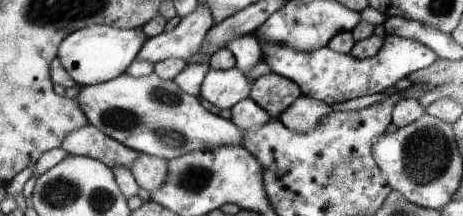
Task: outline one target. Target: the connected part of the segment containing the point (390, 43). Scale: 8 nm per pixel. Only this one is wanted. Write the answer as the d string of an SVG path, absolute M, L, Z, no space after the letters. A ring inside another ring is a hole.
M250 32L262 46L263 60L275 74L294 80L302 90L303 95L322 100L328 105L348 102L354 98L384 93L386 88L394 86L414 72L429 68L439 60L438 54L430 46L418 40L404 39L396 35L385 35L384 45L376 56L360 59L352 54L338 53L330 46L319 50L300 51L290 44L282 42L263 41L256 32Z

